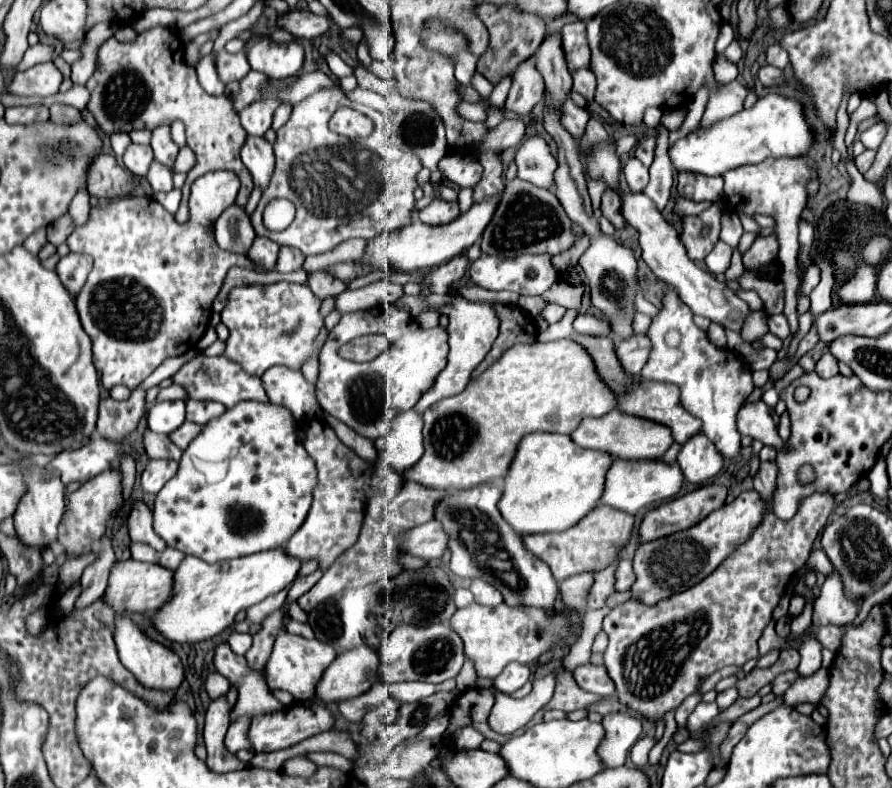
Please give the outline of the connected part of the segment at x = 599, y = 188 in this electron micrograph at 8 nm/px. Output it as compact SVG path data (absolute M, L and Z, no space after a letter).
M588 179L588 191L594 210L600 208L601 198L606 189L607 185L603 181Z

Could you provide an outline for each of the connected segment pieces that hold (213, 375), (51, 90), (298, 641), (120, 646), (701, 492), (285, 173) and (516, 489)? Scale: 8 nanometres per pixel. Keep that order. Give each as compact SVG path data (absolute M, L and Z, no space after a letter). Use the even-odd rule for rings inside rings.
M197 355L197 357L191 359L187 365L183 365L183 367L173 375L173 379L175 379L175 383L179 383L181 387L185 387L187 397L195 397L195 399L215 399L215 401L223 403L227 409L235 407L235 405L241 403L241 401L261 401L261 403L269 403L261 379L247 375L237 363L231 363L231 361L225 359L223 355L221 355L221 357Z
M39 63L27 71L21 71L15 75L15 79L9 83L11 95L55 95L59 91L63 77L57 71L53 63Z
M281 631L265 663L265 679L273 691L283 689L283 691L289 691L297 701L307 701L315 697L319 675L325 673L325 669L331 665L333 659L335 659L335 651L331 645L321 643L317 639L305 639L305 637L297 637L287 631Z
M117 613L115 615L115 645L119 651L119 659L121 663L147 687L155 687L155 689L177 689L183 681L183 665L181 659L175 651L171 651L169 647L165 647L163 643L147 637L139 625L131 619L129 613Z
M703 485L683 497L649 511L643 517L639 535L643 541L653 541L677 531L689 529L703 521L711 511L721 509L727 499L727 487L723 485Z
M319 91L319 95L307 99L307 103L293 107L289 121L283 129L279 129L273 145L277 159L273 179L251 215L255 233L279 245L295 247L303 255L319 255L335 249L351 237L373 239L381 233L407 225L415 203L415 177L423 165L413 153L395 147L391 143L391 135L393 125L387 117L361 103L347 103L339 91ZM343 105L371 117L375 123L373 135L349 139L331 131L329 119L333 117L333 111ZM279 197L289 199L297 213L285 231L273 233L263 225L263 209L269 201Z
M531 433L523 437L519 451L505 479L505 491L499 501L503 519L521 535L567 531L603 497L605 477L615 455L579 447L569 435Z

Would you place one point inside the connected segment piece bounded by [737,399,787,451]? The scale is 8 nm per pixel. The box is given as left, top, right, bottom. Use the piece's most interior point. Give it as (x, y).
(755, 420)

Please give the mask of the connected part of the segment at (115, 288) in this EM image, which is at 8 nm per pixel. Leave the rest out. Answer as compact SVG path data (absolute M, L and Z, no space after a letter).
M211 171L199 177L191 185L191 219L185 225L177 225L173 215L167 213L157 201L129 195L93 207L87 223L75 227L69 235L67 245L71 251L81 251L93 257L93 271L89 273L83 289L77 293L75 303L81 325L93 341L93 363L97 371L101 371L101 383L105 389L119 383L133 389L167 357L177 357L189 349L195 349L197 341L209 327L211 303L221 289L227 269L233 265L251 267L247 255L221 251L209 231L219 213L235 203L239 185L239 177L233 171Z

